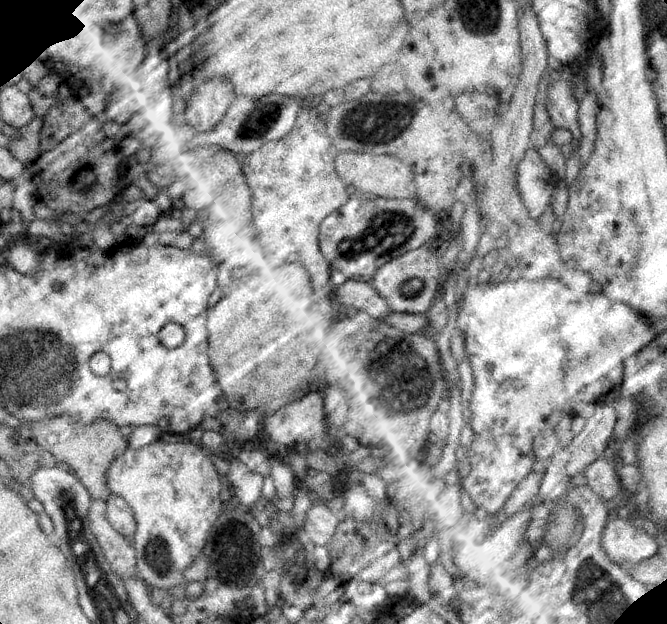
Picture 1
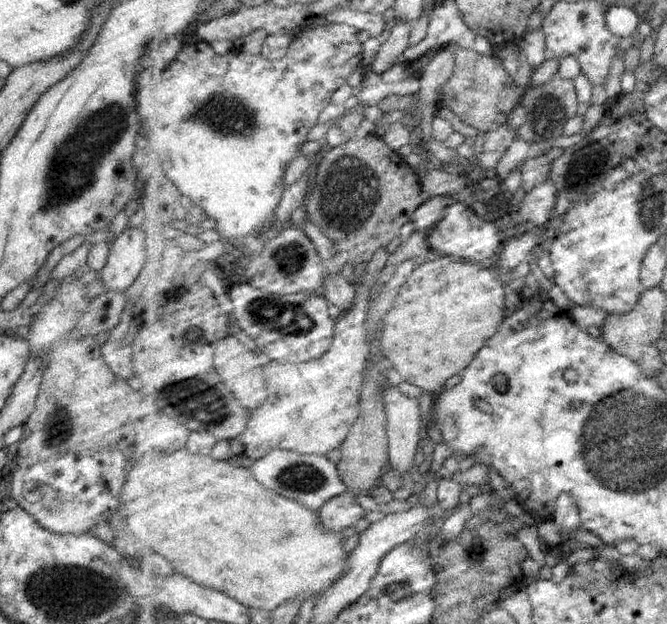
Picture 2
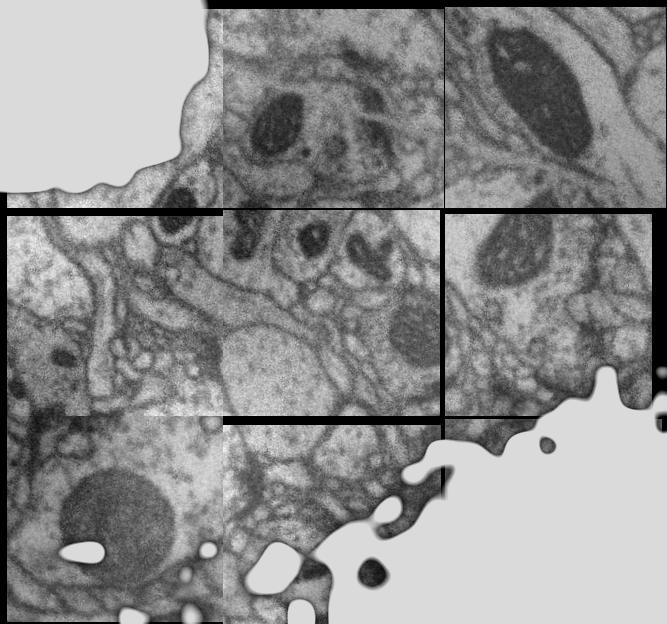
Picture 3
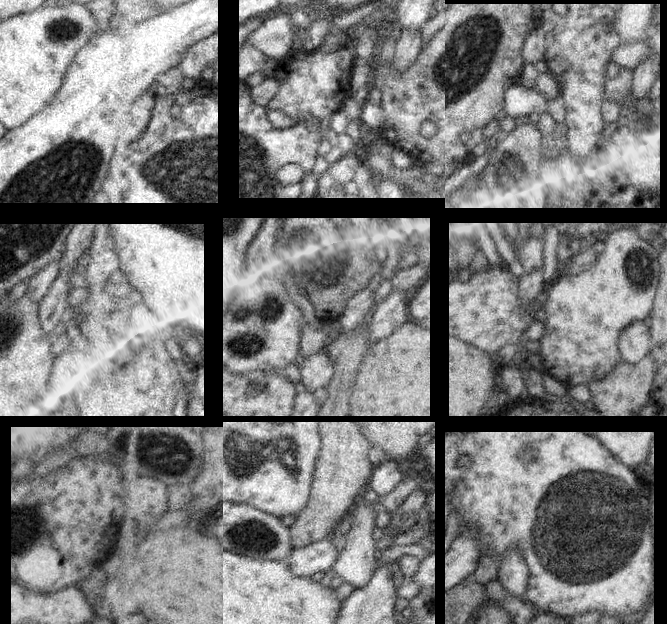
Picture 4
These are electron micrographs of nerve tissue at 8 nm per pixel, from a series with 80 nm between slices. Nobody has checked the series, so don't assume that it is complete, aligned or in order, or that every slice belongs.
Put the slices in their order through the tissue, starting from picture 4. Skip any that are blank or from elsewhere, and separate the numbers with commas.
4, 3, 2, 1

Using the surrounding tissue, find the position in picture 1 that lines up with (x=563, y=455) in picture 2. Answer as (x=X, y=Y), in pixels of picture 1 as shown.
(x=76, y=316)

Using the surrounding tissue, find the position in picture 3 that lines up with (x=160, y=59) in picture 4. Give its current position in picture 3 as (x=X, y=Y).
(x=635, y=238)

